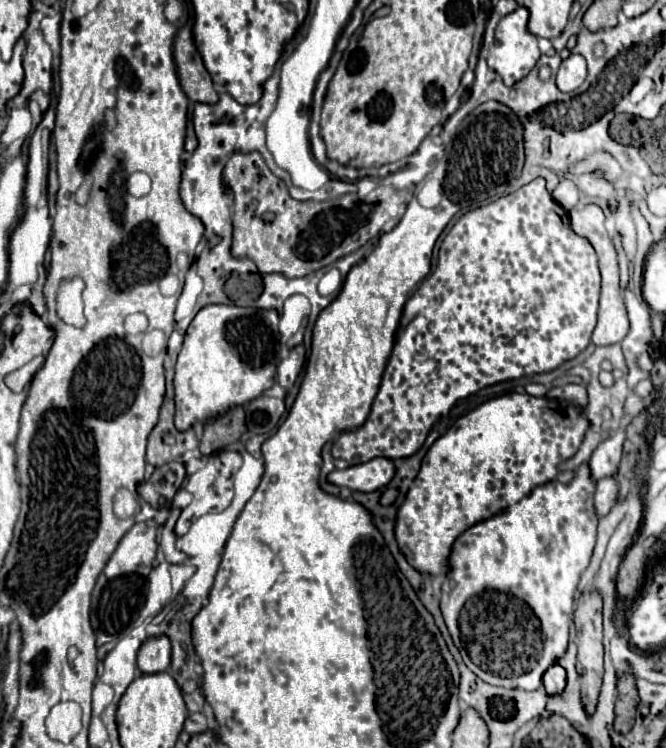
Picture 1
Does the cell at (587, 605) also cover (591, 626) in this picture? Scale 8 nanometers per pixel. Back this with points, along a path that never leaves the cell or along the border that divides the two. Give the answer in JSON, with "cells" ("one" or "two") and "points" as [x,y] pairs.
{"cells":"one","points":[[589,625]]}

